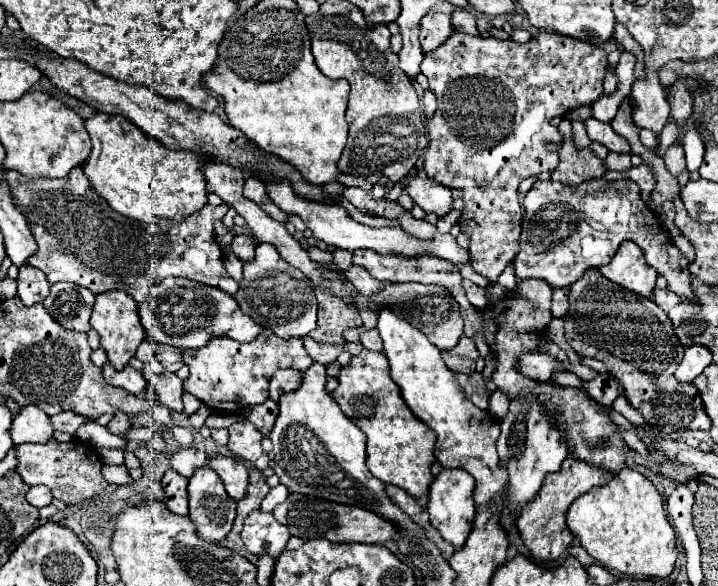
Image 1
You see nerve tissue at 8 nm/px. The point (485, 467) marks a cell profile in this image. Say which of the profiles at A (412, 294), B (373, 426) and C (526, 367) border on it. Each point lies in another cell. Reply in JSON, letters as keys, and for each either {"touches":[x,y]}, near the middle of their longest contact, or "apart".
{"A":{"touches":[413,326]},"B":{"touches":[409,407]},"C":"apart"}

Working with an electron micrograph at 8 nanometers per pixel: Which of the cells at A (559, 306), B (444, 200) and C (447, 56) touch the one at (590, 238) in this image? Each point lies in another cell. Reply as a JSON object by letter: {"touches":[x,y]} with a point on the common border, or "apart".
{"A":{"touches":[560,287]},"B":"apart","C":{"touches":[521,230]}}

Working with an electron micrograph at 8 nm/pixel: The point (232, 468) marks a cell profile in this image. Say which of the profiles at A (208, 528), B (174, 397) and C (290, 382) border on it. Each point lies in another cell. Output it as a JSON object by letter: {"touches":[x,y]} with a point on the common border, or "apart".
{"A":{"touches":[222,483]},"B":"apart","C":"apart"}

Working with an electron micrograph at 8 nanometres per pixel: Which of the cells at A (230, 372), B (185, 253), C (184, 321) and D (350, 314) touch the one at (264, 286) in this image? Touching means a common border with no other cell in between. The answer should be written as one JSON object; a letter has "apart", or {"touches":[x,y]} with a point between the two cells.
{"A":{"touches":[280,336]},"B":{"touches":[237,289]},"C":{"touches":[247,314]},"D":{"touches":[316,310]}}

